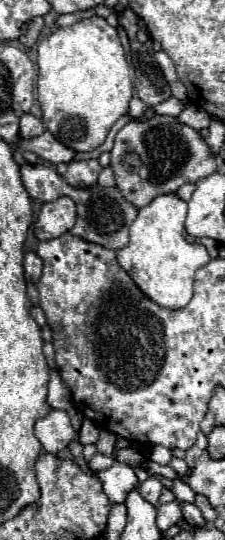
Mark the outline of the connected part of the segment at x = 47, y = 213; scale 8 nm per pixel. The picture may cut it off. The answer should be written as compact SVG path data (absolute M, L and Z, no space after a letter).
M60 196L54 202L46 202L36 218L34 234L40 242L54 240L76 224L76 206L68 196Z

